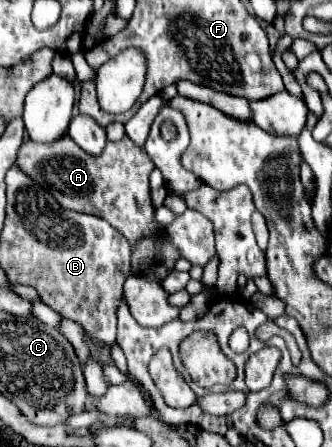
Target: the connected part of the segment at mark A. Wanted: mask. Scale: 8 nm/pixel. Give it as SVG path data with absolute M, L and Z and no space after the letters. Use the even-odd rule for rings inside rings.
M68 135L62 137L62 141L54 141L54 145L34 145L34 141L24 141L16 165L38 181L38 185L42 185L64 209L106 219L130 241L130 245L144 237L158 239L162 235L162 229L154 223L148 185L154 163L128 137L118 143L108 143L102 157L82 153Z

